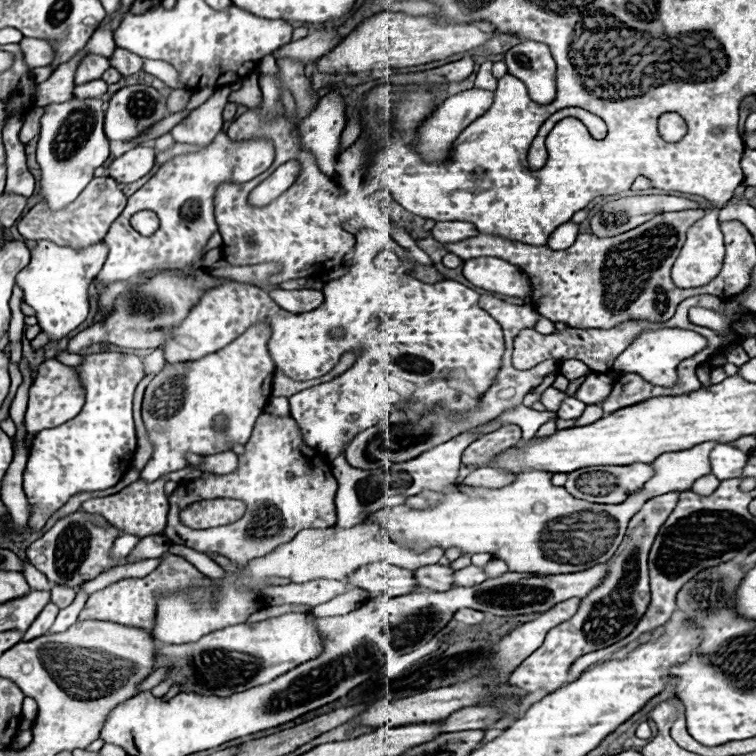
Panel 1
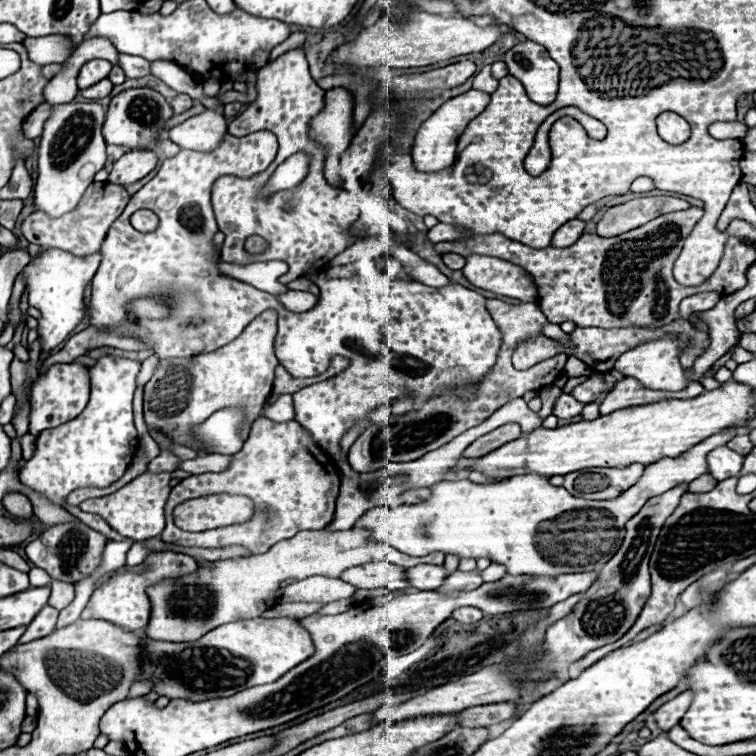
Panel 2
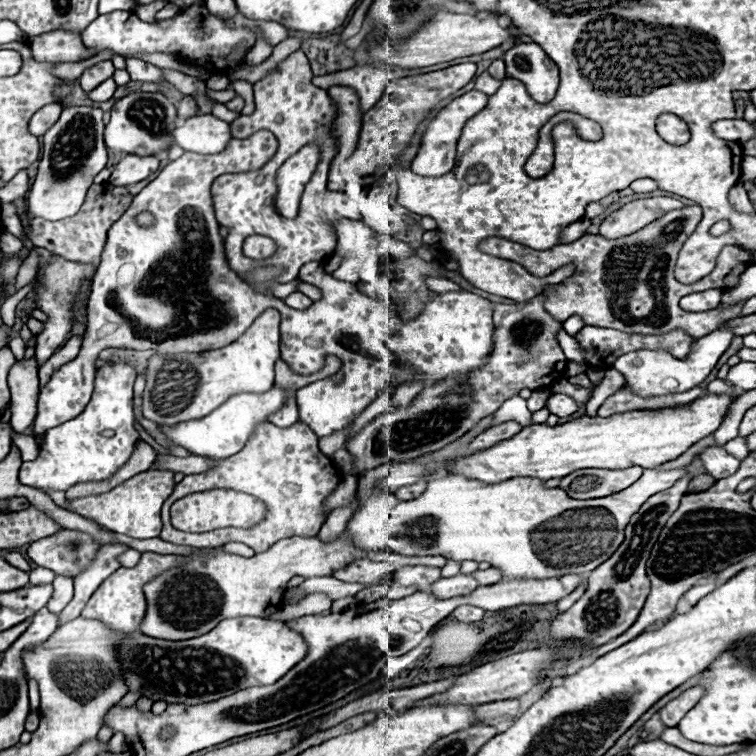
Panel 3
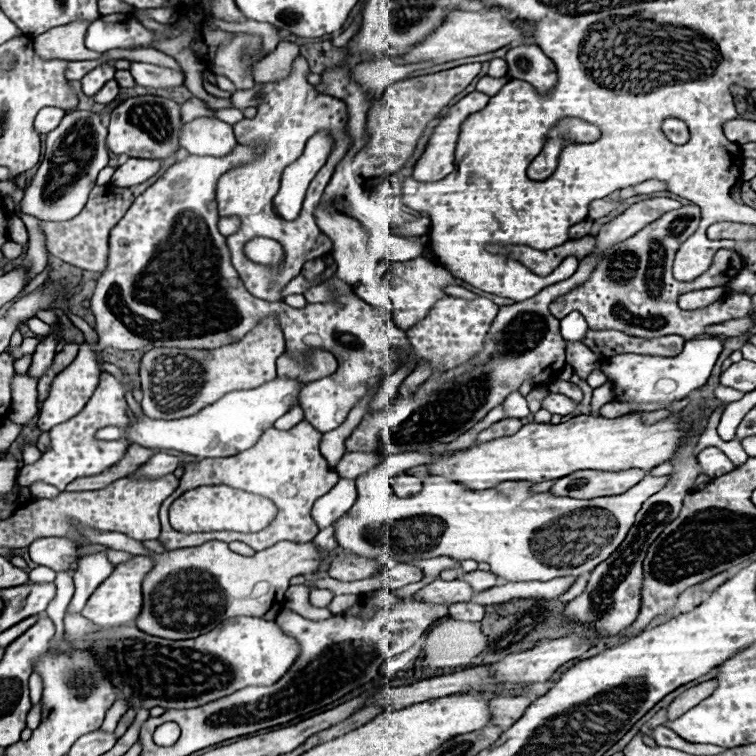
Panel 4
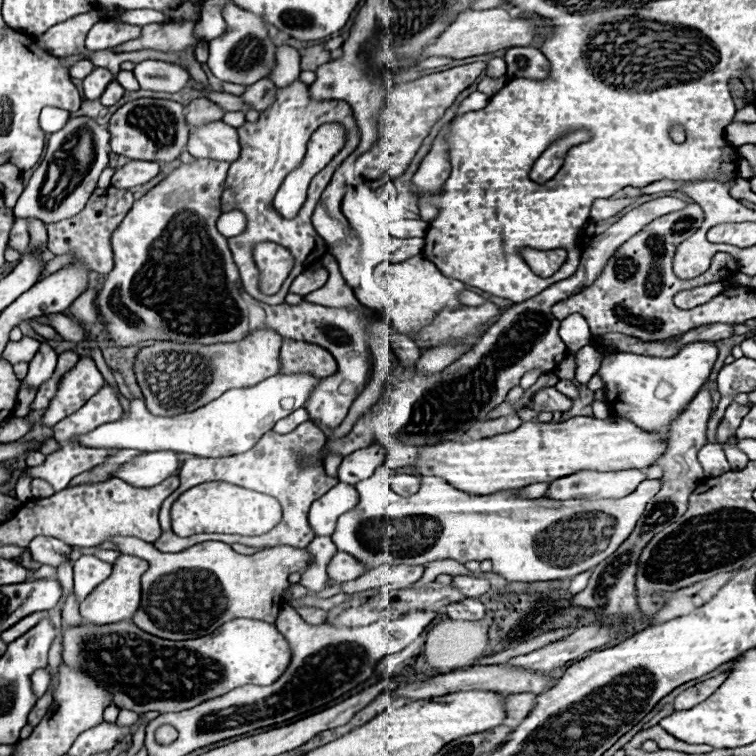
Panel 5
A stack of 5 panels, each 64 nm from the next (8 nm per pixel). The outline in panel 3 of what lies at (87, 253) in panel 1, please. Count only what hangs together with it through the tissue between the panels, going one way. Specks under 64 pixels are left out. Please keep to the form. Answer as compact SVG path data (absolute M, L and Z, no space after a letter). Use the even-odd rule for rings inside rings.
M52 256L52 260L40 268L36 276L36 290L34 290L34 304L42 312L48 314L48 320L44 322L44 330L36 336L36 362L38 368L56 352L56 348L66 340L66 334L70 332L74 324L74 296L80 288L80 282L94 274L94 268L88 268L88 264L72 264L68 260L60 260L58 256Z

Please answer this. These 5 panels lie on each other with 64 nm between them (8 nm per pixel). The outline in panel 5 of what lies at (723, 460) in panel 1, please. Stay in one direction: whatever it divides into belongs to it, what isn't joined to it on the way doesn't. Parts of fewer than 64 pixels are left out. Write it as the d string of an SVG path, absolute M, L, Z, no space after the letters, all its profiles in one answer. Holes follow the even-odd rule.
M704 444L698 452L698 458L706 472L706 478L722 476L724 472L730 470L730 464L726 462L726 456L724 456L724 450L720 444Z

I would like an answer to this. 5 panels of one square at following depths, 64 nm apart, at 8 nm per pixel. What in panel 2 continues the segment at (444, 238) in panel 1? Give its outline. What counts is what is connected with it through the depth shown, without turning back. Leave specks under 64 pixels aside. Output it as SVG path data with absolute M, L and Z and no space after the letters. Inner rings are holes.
M436 224L432 230L428 230L426 238L432 242L432 244L438 244L438 242L450 242L454 238L458 238L460 232L456 226L448 226L448 224Z

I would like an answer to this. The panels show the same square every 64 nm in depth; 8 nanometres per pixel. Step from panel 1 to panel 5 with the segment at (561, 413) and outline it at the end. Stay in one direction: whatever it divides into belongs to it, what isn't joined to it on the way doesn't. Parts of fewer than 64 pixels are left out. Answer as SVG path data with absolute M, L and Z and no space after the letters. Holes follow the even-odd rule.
M546 386L546 388L538 388L534 394L532 394L532 402L534 402L534 410L536 412L566 412L570 410L572 402L570 398L566 398L564 394L560 394L556 388L552 386Z

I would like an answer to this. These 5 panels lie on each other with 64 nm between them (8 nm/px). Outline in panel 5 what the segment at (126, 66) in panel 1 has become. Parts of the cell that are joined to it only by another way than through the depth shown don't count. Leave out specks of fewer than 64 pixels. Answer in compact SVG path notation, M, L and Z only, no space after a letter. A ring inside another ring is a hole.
M144 60L134 68L134 76L140 82L142 90L154 90L154 92L180 92L188 80L190 74L180 64L168 64L160 60Z

